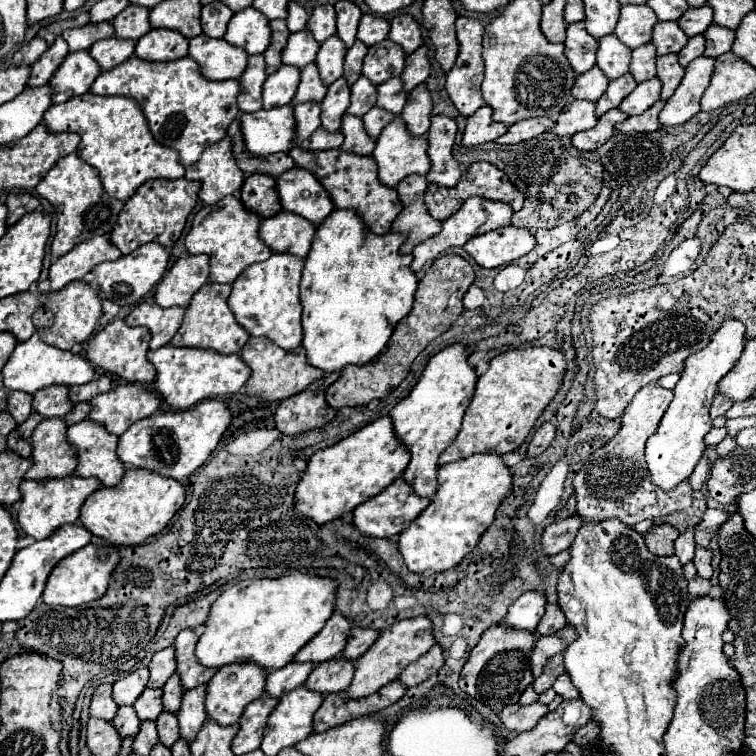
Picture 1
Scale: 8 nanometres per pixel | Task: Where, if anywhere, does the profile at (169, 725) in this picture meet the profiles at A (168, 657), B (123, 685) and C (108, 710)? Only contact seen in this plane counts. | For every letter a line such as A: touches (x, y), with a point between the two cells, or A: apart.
A: apart
B: apart
C: apart

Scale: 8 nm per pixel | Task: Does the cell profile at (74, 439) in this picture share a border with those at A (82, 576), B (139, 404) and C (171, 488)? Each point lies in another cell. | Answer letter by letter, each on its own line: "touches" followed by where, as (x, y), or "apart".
A: apart
B: touches (103, 427)
C: touches (116, 483)

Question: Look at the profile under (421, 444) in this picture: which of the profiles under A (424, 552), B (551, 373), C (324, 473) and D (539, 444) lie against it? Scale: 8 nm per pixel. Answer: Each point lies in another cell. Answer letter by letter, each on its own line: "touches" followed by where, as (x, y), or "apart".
A: touches (436, 482)
B: touches (461, 422)
C: touches (401, 443)
D: apart

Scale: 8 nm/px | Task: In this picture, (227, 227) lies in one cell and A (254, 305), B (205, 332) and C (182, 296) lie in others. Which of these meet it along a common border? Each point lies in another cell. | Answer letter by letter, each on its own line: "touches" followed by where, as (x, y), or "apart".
A: touches (251, 265)
B: touches (219, 283)
C: touches (208, 262)

